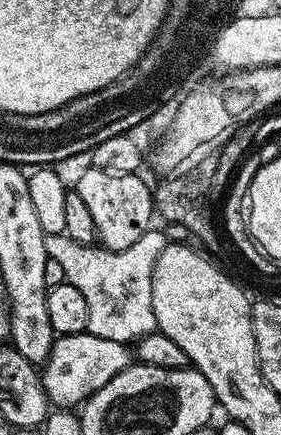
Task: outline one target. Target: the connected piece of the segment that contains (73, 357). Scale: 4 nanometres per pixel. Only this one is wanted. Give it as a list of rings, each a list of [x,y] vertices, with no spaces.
[[[89,332],[56,337],[46,362],[41,366],[43,390],[47,394],[47,401],[55,408],[78,407],[90,398],[93,391],[109,384],[109,380],[113,380],[117,372],[132,365],[132,362],[133,350],[126,342],[101,340],[101,336],[93,336]]]

